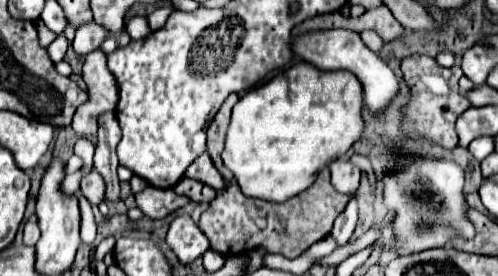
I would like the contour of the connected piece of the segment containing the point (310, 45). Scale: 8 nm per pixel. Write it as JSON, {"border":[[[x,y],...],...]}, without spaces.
{"border":[[[319,30],[315,34],[303,34],[293,40],[293,52],[319,70],[347,70],[355,74],[363,86],[363,106],[373,118],[383,116],[383,112],[401,90],[401,82],[397,80],[393,70],[363,44],[359,34],[351,30]]]}

